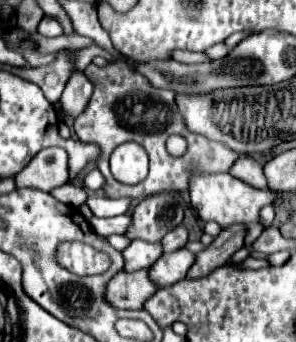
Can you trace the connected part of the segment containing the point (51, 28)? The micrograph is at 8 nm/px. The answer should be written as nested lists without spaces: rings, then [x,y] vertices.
[[[45,16],[39,24],[39,34],[41,36],[59,36],[59,26],[61,26],[61,22],[57,18]]]

